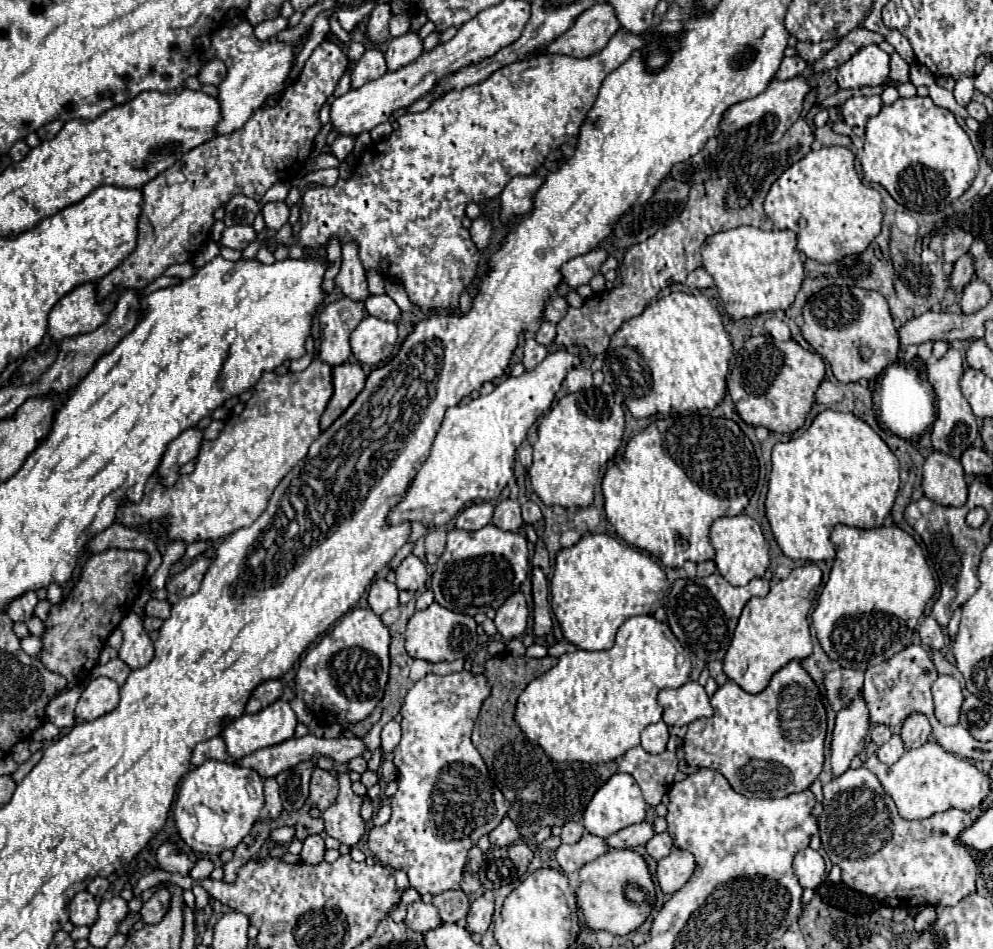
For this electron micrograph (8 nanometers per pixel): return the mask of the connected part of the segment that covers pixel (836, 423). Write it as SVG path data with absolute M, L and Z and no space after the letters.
M823 410L801 436L773 446L773 466L767 488L765 510L783 554L793 560L833 560L835 546L829 542L829 536L835 524L875 528L885 522L899 490L899 462L867 422L851 412Z

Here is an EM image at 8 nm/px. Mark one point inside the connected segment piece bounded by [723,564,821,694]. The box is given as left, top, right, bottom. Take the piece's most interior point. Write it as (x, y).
(773, 630)

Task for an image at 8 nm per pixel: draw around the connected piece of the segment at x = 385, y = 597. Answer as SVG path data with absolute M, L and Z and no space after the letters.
M377 578L371 588L369 588L369 596L367 596L367 602L369 602L369 608L381 616L385 610L389 608L397 608L399 606L399 600L397 600L397 586L387 582L385 578Z

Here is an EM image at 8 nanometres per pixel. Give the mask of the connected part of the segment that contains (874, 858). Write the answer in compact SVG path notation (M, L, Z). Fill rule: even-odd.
M861 766L861 768L857 768L857 770L849 768L849 770L843 772L841 776L835 776L831 782L823 784L823 794L825 794L825 798L823 798L825 810L823 810L823 814L819 816L821 842L823 842L823 848L825 848L827 856L831 858L831 862L841 868L841 872L843 872L843 882L845 882L849 888L859 890L859 892L863 892L863 894L867 894L867 896L871 896L871 898L877 898L877 900L881 900L883 904L891 906L891 908L917 908L917 906L925 906L925 904L931 904L931 906L955 906L955 902L959 902L959 900L965 898L967 894L973 894L973 892L975 892L975 874L977 874L977 872L975 872L975 860L973 860L973 856L969 854L969 850L967 850L963 844L957 842L957 840L959 840L959 834L961 834L967 826L971 826L971 818L969 818L969 814L967 814L965 810L947 810L947 812L941 812L941 814L933 814L933 816L927 818L927 820L909 822L909 820L905 820L905 818L899 816L899 812L897 812L897 808L895 808L895 802L885 794L881 782L877 780L877 776L875 776L873 772L869 772L865 766Z

